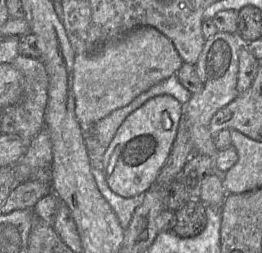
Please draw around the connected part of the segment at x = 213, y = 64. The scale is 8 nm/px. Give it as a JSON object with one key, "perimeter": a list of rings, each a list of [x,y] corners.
{"perimeter":[[[217,32],[205,41],[202,52],[196,63],[197,74],[201,80],[201,90],[183,107],[183,118],[188,121],[192,134],[194,154],[202,154],[216,159],[218,152],[213,136],[209,130],[212,117],[218,110],[228,105],[238,96],[237,76],[239,70],[239,50],[243,43],[237,34]]]}

